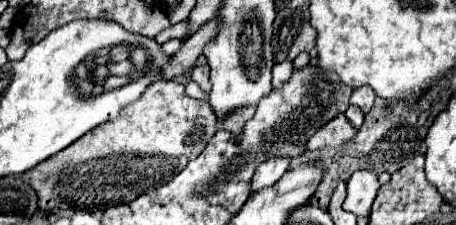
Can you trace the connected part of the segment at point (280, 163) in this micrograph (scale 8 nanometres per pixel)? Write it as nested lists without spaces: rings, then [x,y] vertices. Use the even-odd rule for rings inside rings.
[[[268,158],[266,162],[262,162],[258,168],[256,168],[256,174],[252,178],[252,188],[250,192],[258,192],[262,188],[268,188],[268,186],[274,186],[282,174],[288,170],[288,164],[290,160],[288,158]]]

